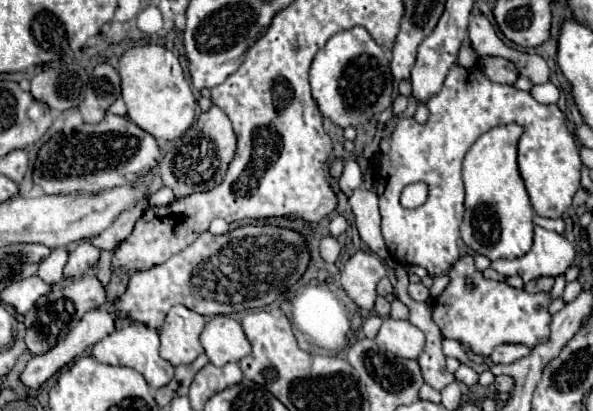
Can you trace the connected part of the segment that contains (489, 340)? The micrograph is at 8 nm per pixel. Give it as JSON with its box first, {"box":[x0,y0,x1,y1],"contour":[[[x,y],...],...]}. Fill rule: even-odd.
{"box":[432,255,552,359],"contour":[[[470,255],[460,257],[452,265],[448,277],[448,287],[432,305],[432,319],[440,327],[444,339],[454,339],[484,359],[490,357],[494,347],[500,343],[522,343],[532,349],[548,341],[552,321],[552,315],[548,313],[548,305],[552,303],[550,293],[528,293],[514,289],[508,283],[486,279],[480,271],[476,271]],[[468,281],[476,287],[466,289]]]}

